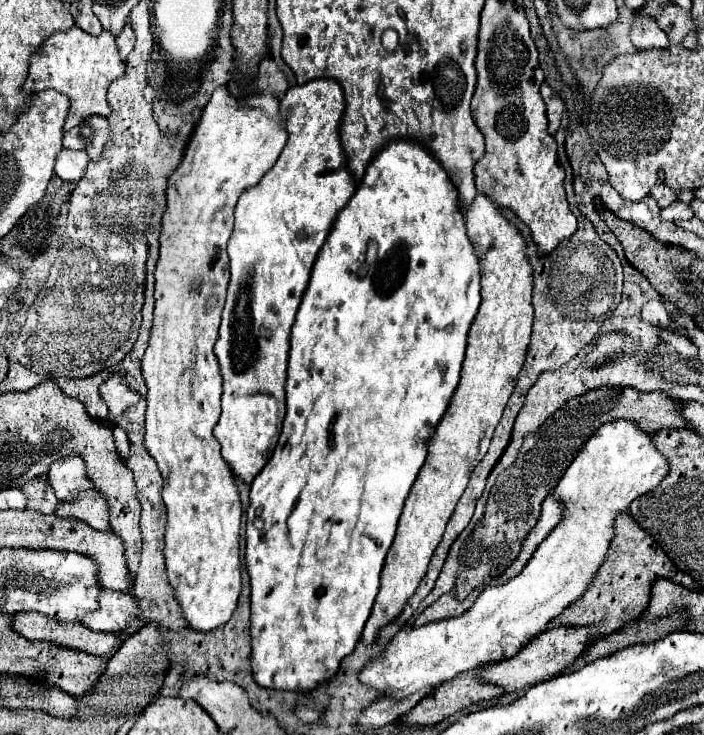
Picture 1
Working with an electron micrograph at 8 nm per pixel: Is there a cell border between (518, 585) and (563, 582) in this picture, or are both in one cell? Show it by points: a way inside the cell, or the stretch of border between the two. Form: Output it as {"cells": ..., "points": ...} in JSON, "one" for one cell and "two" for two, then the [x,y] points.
{"cells":"one","points":[[541,583]]}

